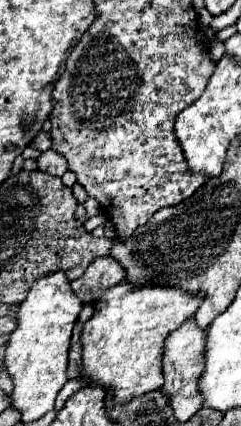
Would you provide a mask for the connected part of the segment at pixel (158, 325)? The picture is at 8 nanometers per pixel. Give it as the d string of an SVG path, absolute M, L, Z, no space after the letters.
M127 280L119 282L117 286L105 290L101 300L95 304L95 314L83 326L83 358L85 370L81 372L89 384L103 386L107 392L113 392L115 402L125 402L127 398L135 398L149 390L157 390L163 386L163 346L167 336L181 326L187 318L195 314L201 306L201 294L189 294L181 288L167 288L167 286L131 286Z

